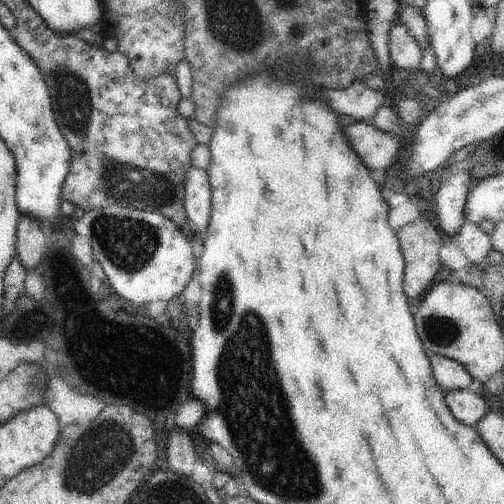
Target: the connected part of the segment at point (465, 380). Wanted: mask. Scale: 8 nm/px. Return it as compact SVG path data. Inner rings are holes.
M430 356L434 378L444 392L448 390L463 390L472 384L473 378L462 364L449 360L444 356Z

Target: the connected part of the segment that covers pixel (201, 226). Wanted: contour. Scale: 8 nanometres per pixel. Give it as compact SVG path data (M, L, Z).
M190 166L185 174L184 190L183 207L190 226L194 230L205 232L210 218L210 206L212 206L210 204L212 190L210 190L206 170Z

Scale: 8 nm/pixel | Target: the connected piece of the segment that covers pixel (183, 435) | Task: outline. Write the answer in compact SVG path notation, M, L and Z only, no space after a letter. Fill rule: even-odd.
M172 426L167 434L167 459L172 472L190 478L197 457L191 436L182 428Z

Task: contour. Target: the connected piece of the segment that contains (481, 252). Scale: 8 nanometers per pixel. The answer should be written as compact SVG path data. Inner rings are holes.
M466 221L460 234L456 234L453 240L464 252L469 263L484 263L493 250L493 236L484 232L478 224L469 221Z

